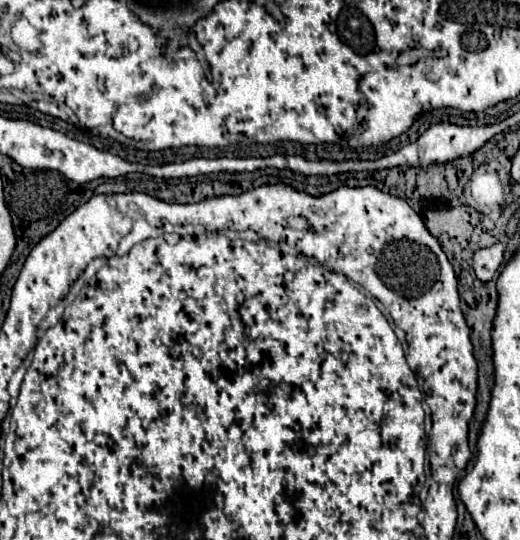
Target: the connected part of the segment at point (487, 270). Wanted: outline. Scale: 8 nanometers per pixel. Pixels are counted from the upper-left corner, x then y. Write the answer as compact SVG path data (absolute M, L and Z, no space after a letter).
M502 243L496 245L496 251L488 251L488 249L480 249L474 253L474 271L476 271L476 277L482 281L482 283L488 283L494 273L498 271L500 263L502 263Z

